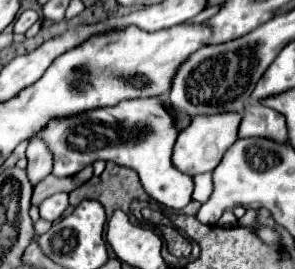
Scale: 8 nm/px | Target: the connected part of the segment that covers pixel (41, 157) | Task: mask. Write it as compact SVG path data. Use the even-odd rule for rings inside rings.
M31 140L29 148L27 148L27 158L29 158L29 166L27 166L27 176L31 180L31 184L43 180L47 174L51 174L53 168L53 156L49 146L43 140Z

